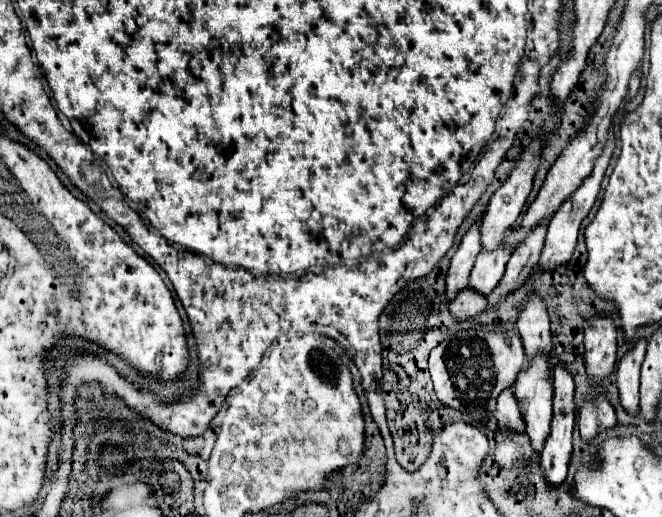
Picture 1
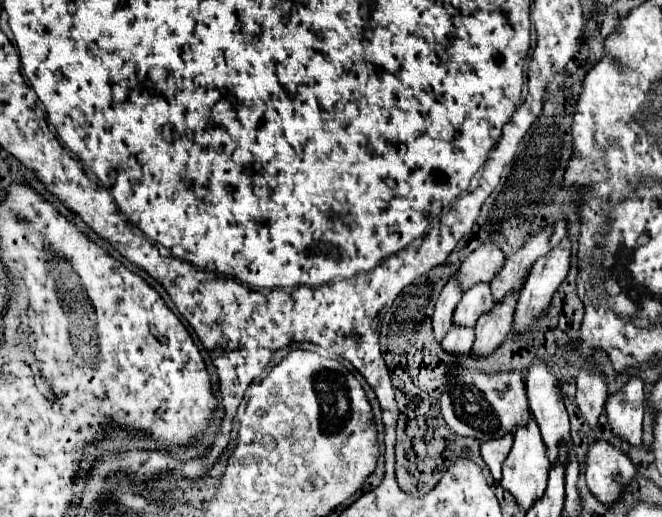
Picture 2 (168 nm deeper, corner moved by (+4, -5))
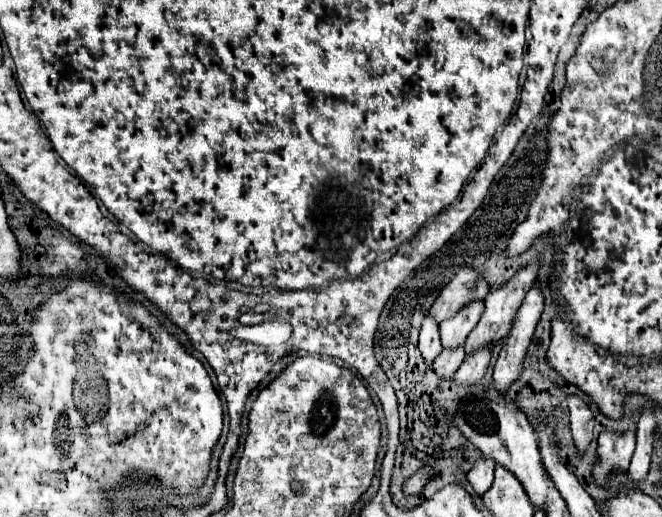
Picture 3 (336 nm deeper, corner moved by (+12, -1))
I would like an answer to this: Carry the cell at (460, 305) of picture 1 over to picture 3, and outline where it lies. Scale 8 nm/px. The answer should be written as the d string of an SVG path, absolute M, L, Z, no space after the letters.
M456 346L456 350L442 350L432 366L442 378L452 378L462 360L464 360L464 346Z

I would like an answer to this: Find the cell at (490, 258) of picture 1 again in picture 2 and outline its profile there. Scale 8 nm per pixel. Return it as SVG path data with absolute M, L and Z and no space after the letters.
M476 284L476 286L472 286L472 290L466 290L462 294L462 300L458 302L458 306L454 310L452 322L458 326L474 328L480 314L490 312L492 306L494 306L494 302L492 302L492 294L490 294L490 286Z

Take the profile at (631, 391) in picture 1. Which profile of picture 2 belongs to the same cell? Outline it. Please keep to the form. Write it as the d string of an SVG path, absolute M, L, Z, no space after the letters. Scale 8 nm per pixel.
M632 378L618 394L606 402L608 424L612 432L630 446L642 444L642 416L644 416L644 382Z

